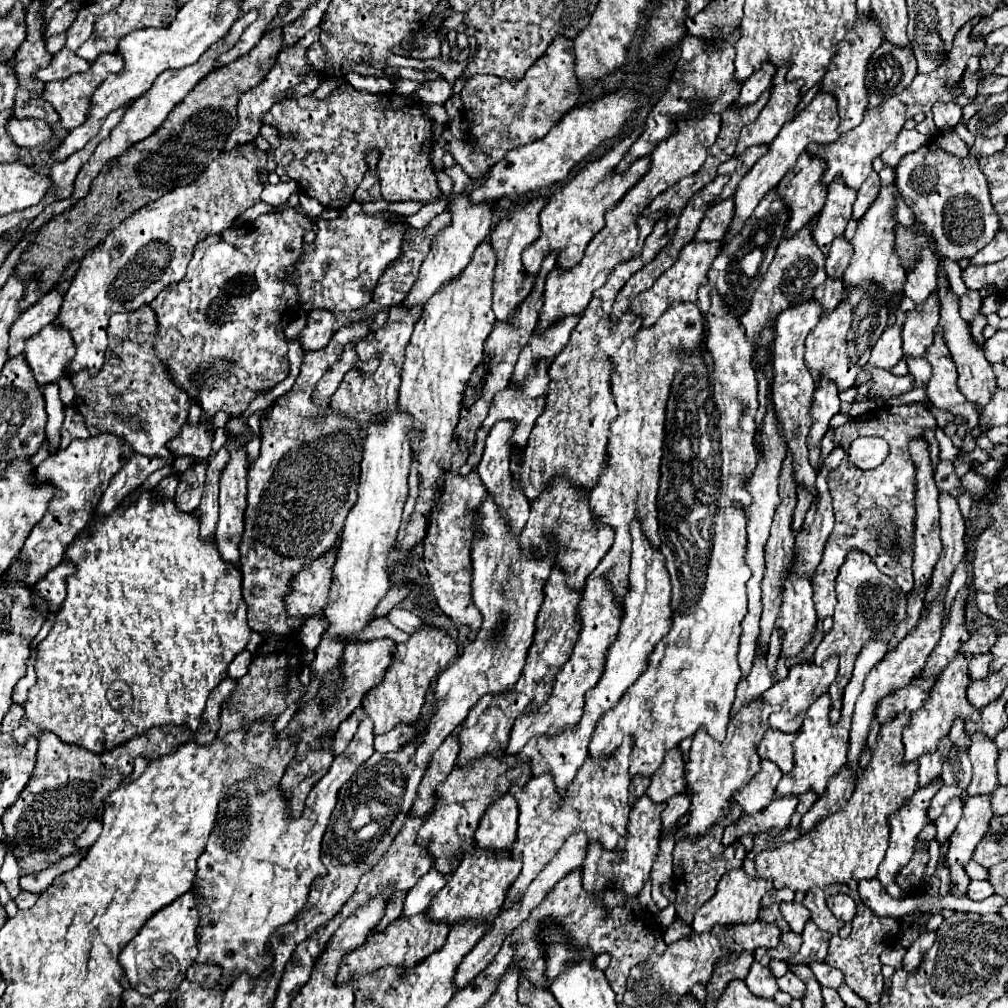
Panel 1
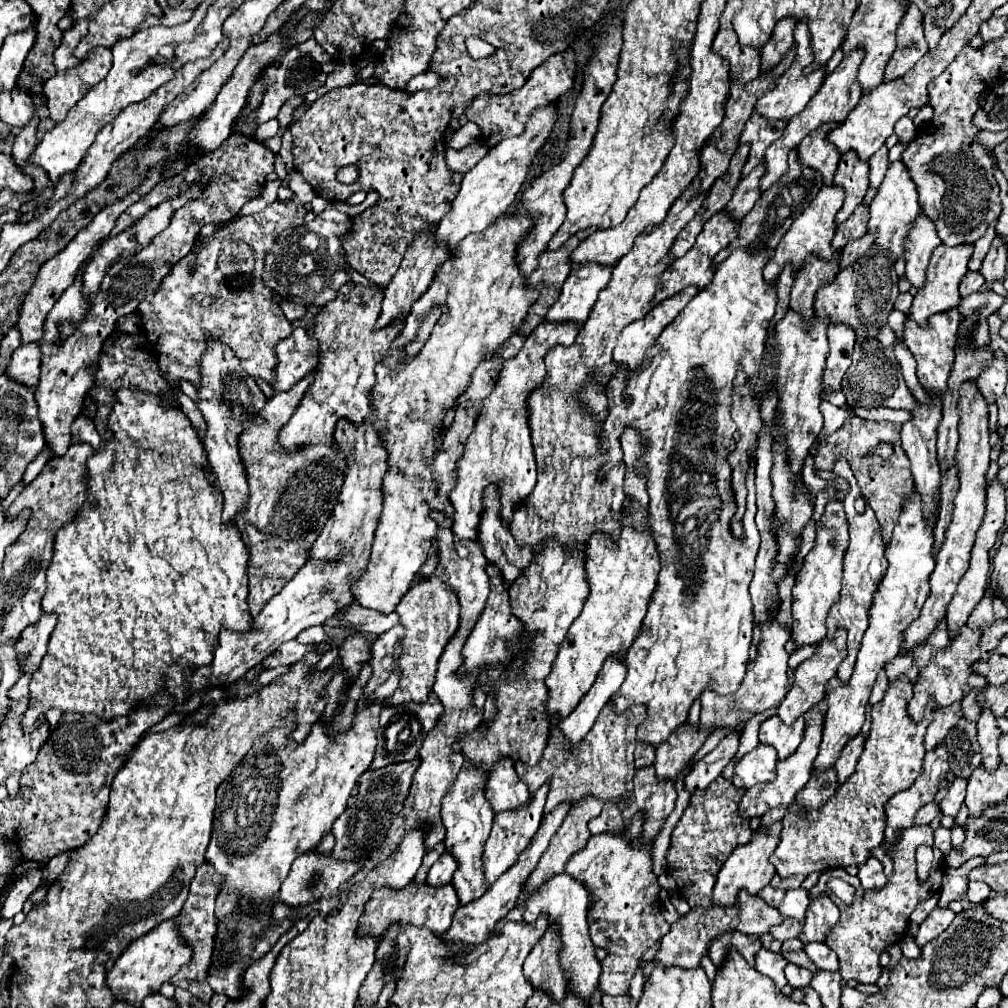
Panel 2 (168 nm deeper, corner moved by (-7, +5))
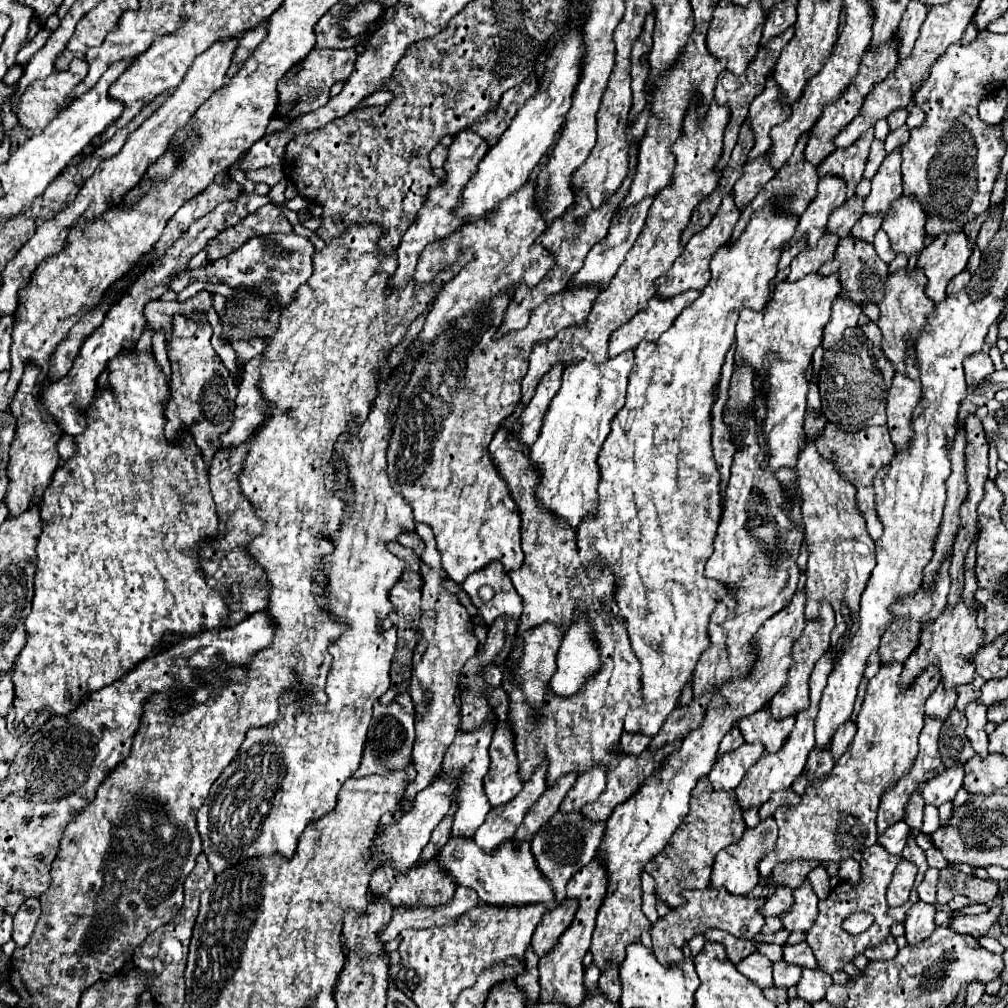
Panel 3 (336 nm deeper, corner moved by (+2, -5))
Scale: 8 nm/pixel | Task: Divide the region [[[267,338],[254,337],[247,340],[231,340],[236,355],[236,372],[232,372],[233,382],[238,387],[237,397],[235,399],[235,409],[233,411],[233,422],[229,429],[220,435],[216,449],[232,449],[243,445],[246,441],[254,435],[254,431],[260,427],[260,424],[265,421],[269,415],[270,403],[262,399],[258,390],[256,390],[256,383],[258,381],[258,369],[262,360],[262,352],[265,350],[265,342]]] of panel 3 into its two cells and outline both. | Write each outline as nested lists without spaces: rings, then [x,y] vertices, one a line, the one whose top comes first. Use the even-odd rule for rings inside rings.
[[[254,337],[247,340],[231,340],[231,346],[233,347],[236,355],[236,372],[232,372],[233,382],[237,387],[241,385],[243,378],[245,377],[245,366],[256,356],[262,355],[265,350],[265,342],[267,338]]]
[[[262,355],[256,356],[245,366],[245,377],[238,387],[233,411],[233,422],[229,429],[220,435],[216,449],[232,449],[243,445],[254,435],[254,431],[260,427],[269,415],[270,403],[262,399],[256,383],[258,381],[258,369]]]

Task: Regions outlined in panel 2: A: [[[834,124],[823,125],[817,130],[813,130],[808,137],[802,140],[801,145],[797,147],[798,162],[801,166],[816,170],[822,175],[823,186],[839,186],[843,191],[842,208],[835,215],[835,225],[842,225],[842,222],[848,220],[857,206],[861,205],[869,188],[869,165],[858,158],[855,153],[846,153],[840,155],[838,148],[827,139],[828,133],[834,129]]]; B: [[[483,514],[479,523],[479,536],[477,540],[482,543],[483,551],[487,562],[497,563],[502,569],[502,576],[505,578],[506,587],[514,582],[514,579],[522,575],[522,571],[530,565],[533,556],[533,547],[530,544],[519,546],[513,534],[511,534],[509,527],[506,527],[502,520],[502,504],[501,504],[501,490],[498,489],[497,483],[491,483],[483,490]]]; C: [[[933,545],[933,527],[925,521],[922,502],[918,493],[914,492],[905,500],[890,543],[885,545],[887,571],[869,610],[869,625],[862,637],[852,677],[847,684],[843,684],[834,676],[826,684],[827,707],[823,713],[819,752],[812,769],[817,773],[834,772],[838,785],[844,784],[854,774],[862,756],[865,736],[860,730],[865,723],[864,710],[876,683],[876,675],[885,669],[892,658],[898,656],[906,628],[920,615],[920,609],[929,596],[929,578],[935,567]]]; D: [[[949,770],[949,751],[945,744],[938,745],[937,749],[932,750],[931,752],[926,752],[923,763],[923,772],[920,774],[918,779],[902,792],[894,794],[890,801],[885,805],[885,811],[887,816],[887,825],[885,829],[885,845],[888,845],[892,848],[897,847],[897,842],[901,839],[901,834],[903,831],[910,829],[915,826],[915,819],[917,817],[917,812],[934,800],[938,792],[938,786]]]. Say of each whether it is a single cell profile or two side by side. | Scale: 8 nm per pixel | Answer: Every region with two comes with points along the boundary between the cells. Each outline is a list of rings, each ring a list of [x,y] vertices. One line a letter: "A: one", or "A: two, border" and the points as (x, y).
A: two, border (841, 155), (832, 178), (833, 185)
B: one
C: two, border (860, 733), (844, 746), (840, 756), (833, 764), (832, 771)
D: one

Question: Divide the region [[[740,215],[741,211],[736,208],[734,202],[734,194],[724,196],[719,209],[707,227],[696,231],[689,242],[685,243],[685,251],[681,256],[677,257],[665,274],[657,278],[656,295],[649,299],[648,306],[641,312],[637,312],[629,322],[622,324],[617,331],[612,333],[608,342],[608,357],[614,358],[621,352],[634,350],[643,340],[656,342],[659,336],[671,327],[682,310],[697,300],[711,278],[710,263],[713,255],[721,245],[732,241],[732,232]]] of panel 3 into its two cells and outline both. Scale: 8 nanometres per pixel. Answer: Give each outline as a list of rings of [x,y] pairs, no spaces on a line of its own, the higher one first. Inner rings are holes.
[[[731,193],[724,196],[719,209],[707,227],[696,231],[696,234],[689,239],[689,242],[685,243],[685,251],[682,252],[681,256],[677,257],[677,260],[673,262],[673,265],[665,274],[657,278],[656,295],[661,298],[672,298],[672,296],[680,295],[688,290],[704,290],[711,278],[711,259],[721,245],[732,241],[732,232],[737,221],[739,221],[740,215],[741,211],[736,208],[734,202],[734,194]]]
[[[688,290],[672,298],[658,295],[650,298],[644,310],[637,312],[629,322],[612,333],[608,342],[608,357],[614,358],[621,352],[634,350],[643,340],[656,342],[682,310],[693,304],[700,294],[699,290]]]

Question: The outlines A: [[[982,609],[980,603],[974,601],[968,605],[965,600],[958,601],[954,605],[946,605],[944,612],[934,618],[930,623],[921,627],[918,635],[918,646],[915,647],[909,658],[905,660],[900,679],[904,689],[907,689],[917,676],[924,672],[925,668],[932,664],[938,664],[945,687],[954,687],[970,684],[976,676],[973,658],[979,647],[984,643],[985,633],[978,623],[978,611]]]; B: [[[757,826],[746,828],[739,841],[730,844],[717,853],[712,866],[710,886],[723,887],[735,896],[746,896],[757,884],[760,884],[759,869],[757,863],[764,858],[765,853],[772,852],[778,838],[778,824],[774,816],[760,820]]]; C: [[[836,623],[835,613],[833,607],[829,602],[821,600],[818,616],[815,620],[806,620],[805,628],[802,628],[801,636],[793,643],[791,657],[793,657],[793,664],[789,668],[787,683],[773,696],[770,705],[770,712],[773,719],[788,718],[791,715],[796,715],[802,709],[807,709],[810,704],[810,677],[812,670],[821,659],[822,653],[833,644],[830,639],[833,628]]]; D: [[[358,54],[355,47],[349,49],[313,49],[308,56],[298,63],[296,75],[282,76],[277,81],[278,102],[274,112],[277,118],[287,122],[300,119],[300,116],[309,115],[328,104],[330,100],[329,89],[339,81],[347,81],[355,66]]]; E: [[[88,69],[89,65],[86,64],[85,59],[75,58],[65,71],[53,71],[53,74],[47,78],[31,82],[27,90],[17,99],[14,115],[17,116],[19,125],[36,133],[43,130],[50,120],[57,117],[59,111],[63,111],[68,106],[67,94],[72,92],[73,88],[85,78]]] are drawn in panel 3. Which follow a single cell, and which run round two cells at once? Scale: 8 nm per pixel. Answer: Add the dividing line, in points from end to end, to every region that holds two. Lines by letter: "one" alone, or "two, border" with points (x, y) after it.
A: one
B: one
C: one
D: one
E: one

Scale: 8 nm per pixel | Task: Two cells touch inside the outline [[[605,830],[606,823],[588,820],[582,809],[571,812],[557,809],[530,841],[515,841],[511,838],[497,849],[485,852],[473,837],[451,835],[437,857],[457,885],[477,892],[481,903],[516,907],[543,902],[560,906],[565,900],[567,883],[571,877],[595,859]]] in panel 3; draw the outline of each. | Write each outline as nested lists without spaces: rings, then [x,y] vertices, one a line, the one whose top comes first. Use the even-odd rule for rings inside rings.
[[[557,809],[550,820],[546,821],[545,825],[541,825],[537,833],[533,834],[530,847],[534,864],[537,864],[538,871],[550,882],[555,895],[554,906],[560,906],[565,900],[567,883],[575,872],[595,859],[604,840],[605,830],[606,823],[588,820],[582,809],[574,809],[571,812]]]
[[[451,835],[437,857],[442,868],[457,881],[457,885],[477,892],[481,903],[512,907],[536,902],[554,904],[555,895],[550,882],[534,864],[530,841],[515,841],[511,838],[497,849],[485,852],[473,837]]]

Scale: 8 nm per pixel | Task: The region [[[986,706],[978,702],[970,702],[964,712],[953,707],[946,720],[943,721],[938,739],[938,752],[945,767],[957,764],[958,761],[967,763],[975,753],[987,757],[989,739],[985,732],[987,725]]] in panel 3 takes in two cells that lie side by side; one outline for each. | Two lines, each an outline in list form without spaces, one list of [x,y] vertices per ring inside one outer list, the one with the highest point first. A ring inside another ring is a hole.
[[[970,702],[964,710],[966,717],[966,735],[972,744],[973,751],[979,756],[987,757],[989,739],[985,732],[985,725],[987,725],[987,710],[986,706],[978,704],[978,702]]]
[[[953,707],[946,720],[943,721],[938,739],[938,752],[945,767],[957,764],[958,761],[967,763],[975,756],[972,744],[966,735],[966,717]]]

